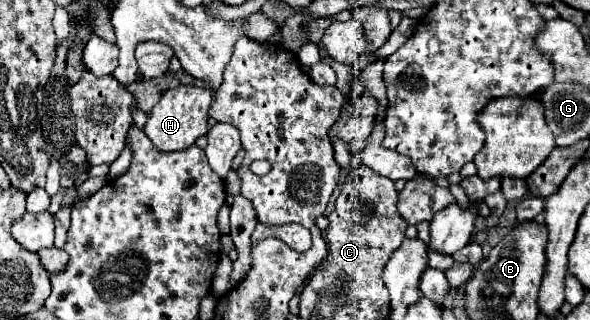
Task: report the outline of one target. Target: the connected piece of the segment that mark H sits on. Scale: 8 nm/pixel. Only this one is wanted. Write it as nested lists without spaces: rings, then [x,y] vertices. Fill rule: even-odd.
[[[179,85],[175,89],[167,89],[159,103],[149,113],[145,133],[153,141],[159,151],[183,151],[195,143],[197,137],[207,135],[207,119],[213,103],[213,95],[209,89],[199,89],[193,85]]]

